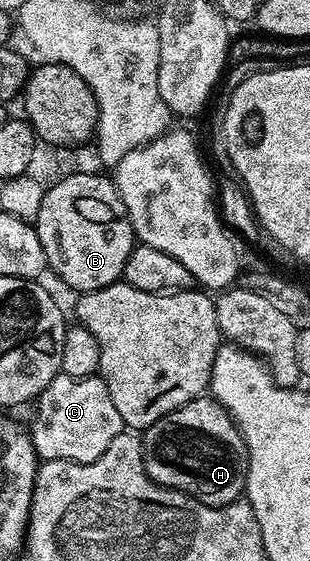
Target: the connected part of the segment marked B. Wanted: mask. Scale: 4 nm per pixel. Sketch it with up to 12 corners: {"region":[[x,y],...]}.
{"region":[[113,179],[45,189],[49,271],[75,293],[122,280],[136,246]]}

